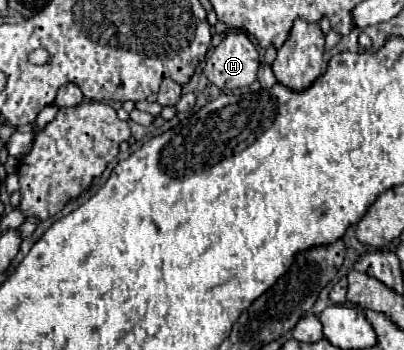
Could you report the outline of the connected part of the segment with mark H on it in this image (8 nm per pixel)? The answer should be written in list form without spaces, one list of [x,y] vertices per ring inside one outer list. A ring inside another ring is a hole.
[[[228,33],[204,65],[204,75],[222,91],[248,87],[256,81],[258,49],[246,33]]]

